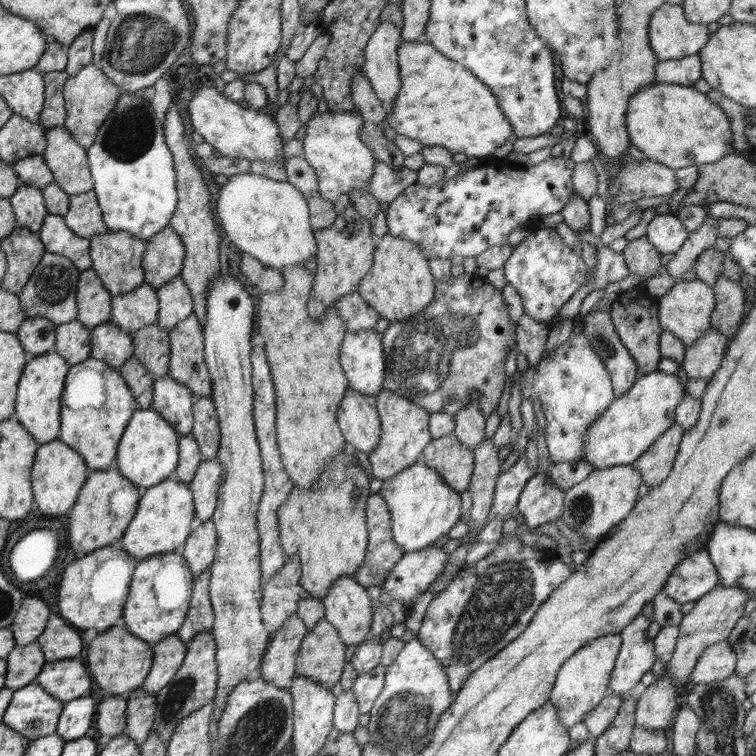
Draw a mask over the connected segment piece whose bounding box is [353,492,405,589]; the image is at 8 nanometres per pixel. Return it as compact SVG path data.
M378 492L368 497L366 523L368 542L364 562L355 570L353 579L365 589L368 586L381 586L388 573L405 550L392 536L392 517L384 497Z

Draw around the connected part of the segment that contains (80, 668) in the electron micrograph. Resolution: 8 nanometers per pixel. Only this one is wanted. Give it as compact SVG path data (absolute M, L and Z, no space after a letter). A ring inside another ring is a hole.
M76 657L46 662L34 682L63 703L88 696L92 686L86 664Z

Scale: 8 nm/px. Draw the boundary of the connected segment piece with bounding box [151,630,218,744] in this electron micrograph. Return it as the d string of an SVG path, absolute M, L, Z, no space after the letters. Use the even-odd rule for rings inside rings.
M204 630L196 634L187 643L186 657L174 678L166 687L157 692L155 719L151 727L152 731L158 733L164 744L170 740L180 719L215 699L218 680L216 647L211 630Z

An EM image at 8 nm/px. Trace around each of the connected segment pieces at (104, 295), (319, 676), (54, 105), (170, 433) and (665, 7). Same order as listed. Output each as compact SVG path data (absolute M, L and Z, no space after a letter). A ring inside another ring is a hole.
M92 268L81 271L77 282L77 319L88 329L106 323L111 315L111 294Z
M325 618L319 620L302 639L299 655L296 656L296 674L331 688L340 680L346 645L338 631Z
M65 70L46 72L42 75L45 84L45 101L39 123L45 129L63 126L66 118L63 88L69 75Z
M137 409L124 430L113 467L143 490L150 488L173 477L179 459L179 438L164 416L153 409Z
M665 2L652 13L648 39L657 60L665 61L698 55L710 32L706 25L686 20L681 5Z

